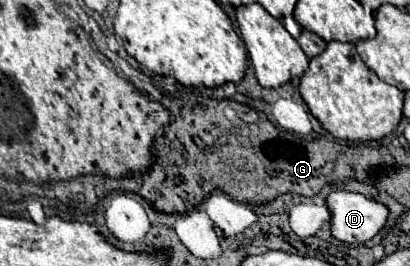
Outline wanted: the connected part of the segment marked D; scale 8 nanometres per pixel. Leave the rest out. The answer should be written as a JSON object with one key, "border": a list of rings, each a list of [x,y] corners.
{"border":[[[332,191],[326,205],[332,211],[332,235],[344,243],[370,241],[386,227],[390,215],[384,203],[352,191]]]}

